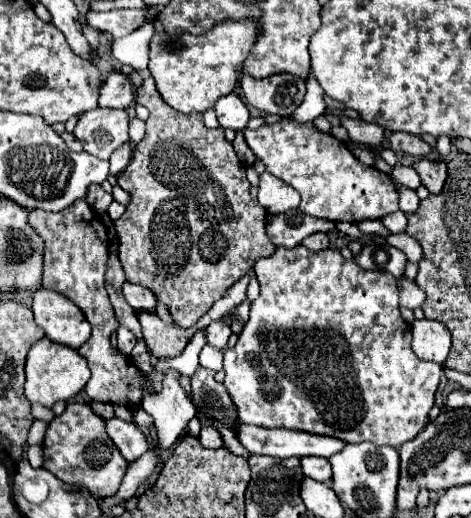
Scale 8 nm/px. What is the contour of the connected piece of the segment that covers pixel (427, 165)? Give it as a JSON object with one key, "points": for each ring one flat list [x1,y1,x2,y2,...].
{"points":[[422,158,420,162,414,164,414,168,418,170,422,184,432,192,442,192,444,180,446,180,446,160,428,160]]}

